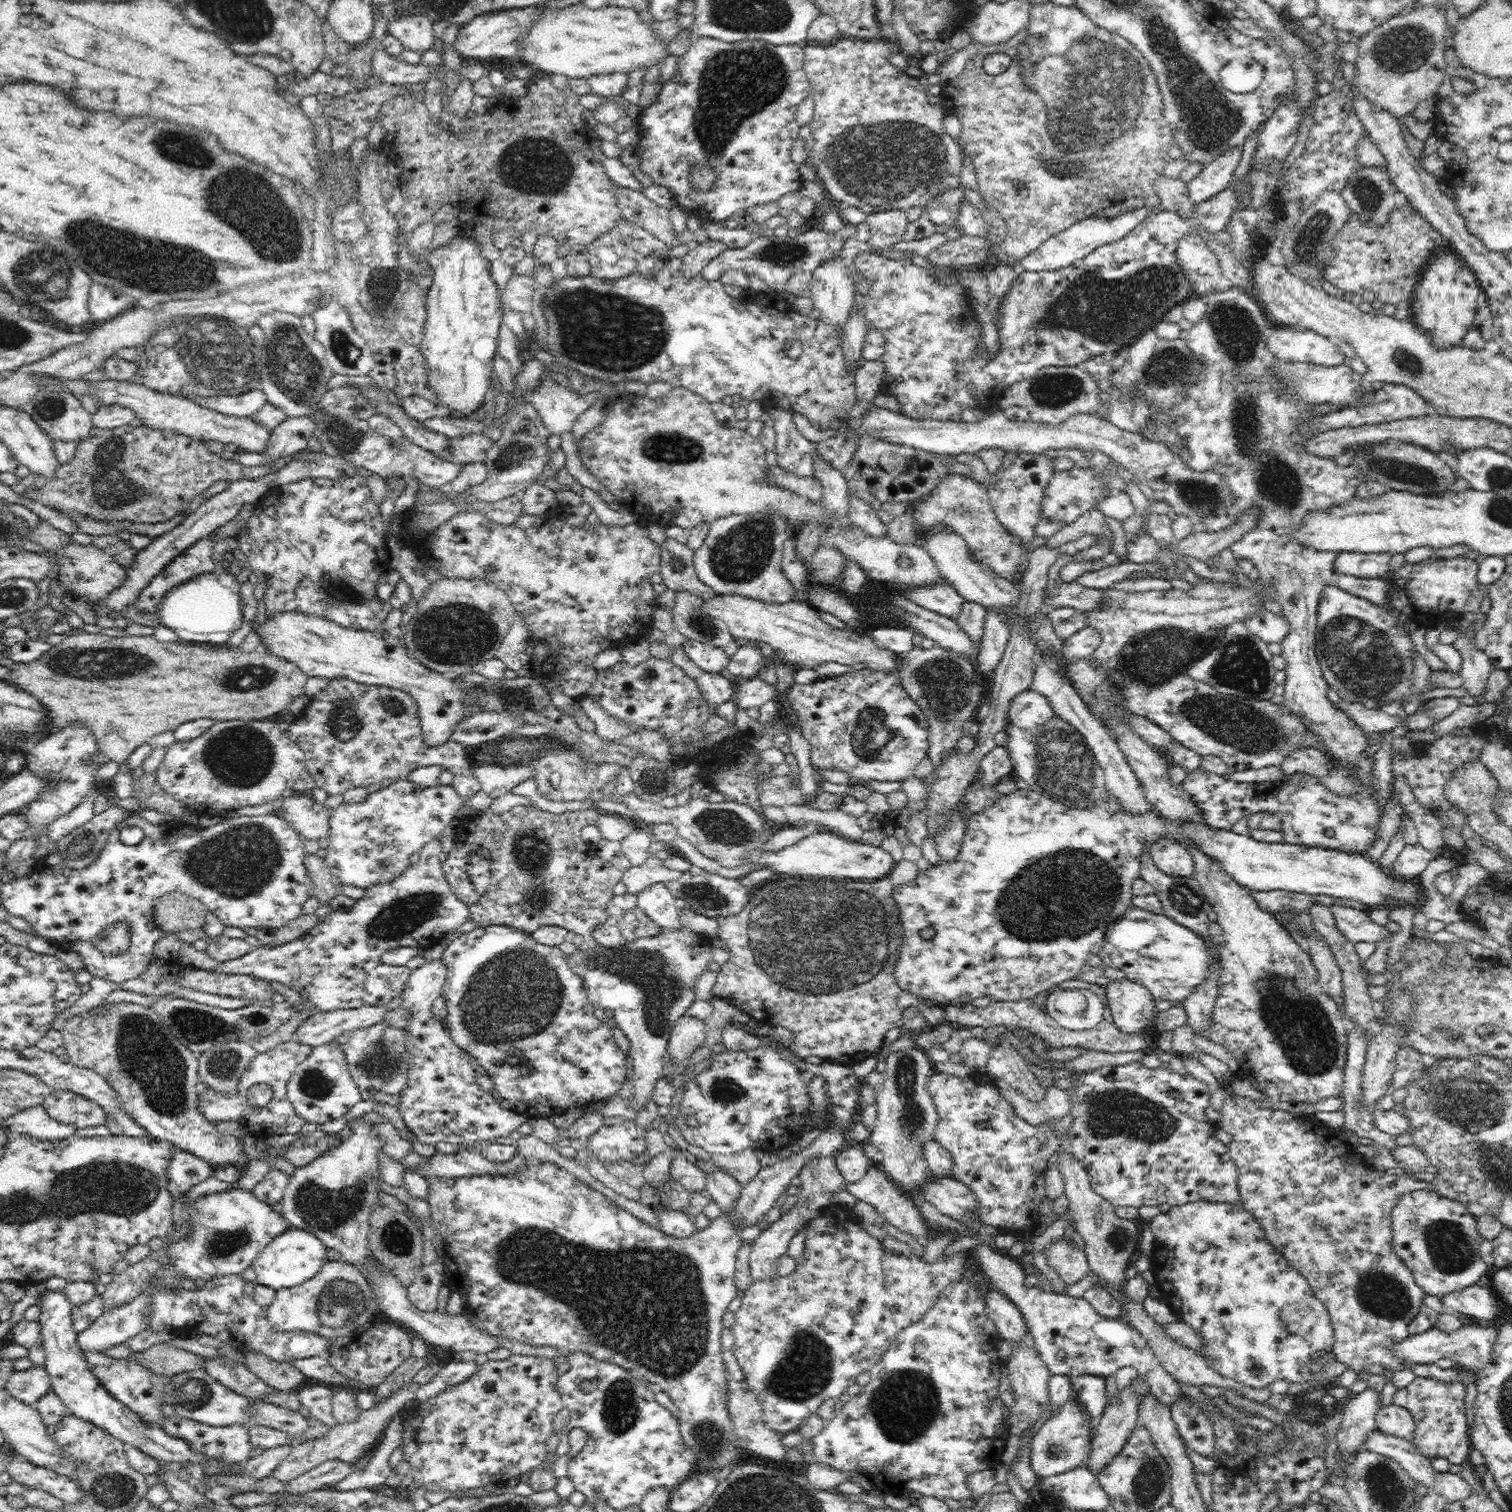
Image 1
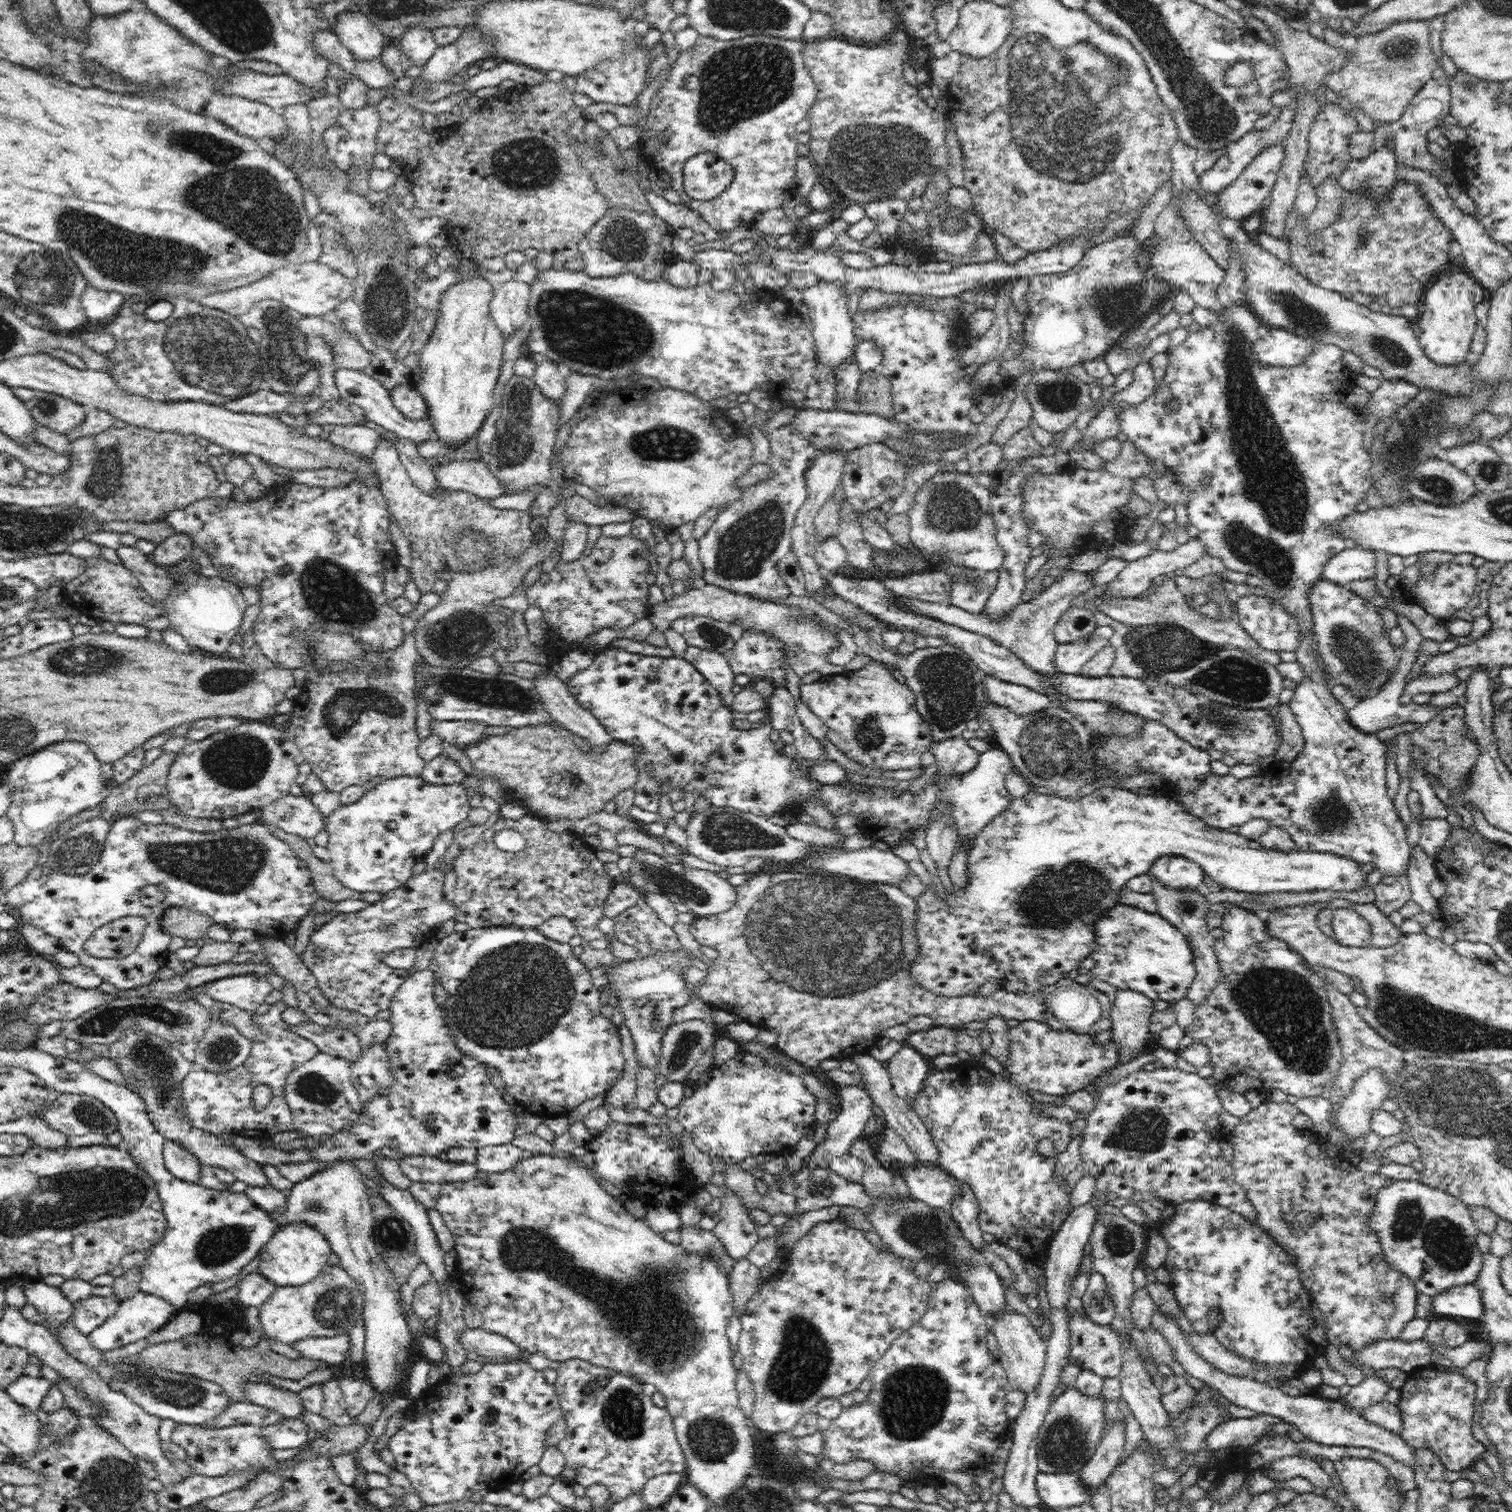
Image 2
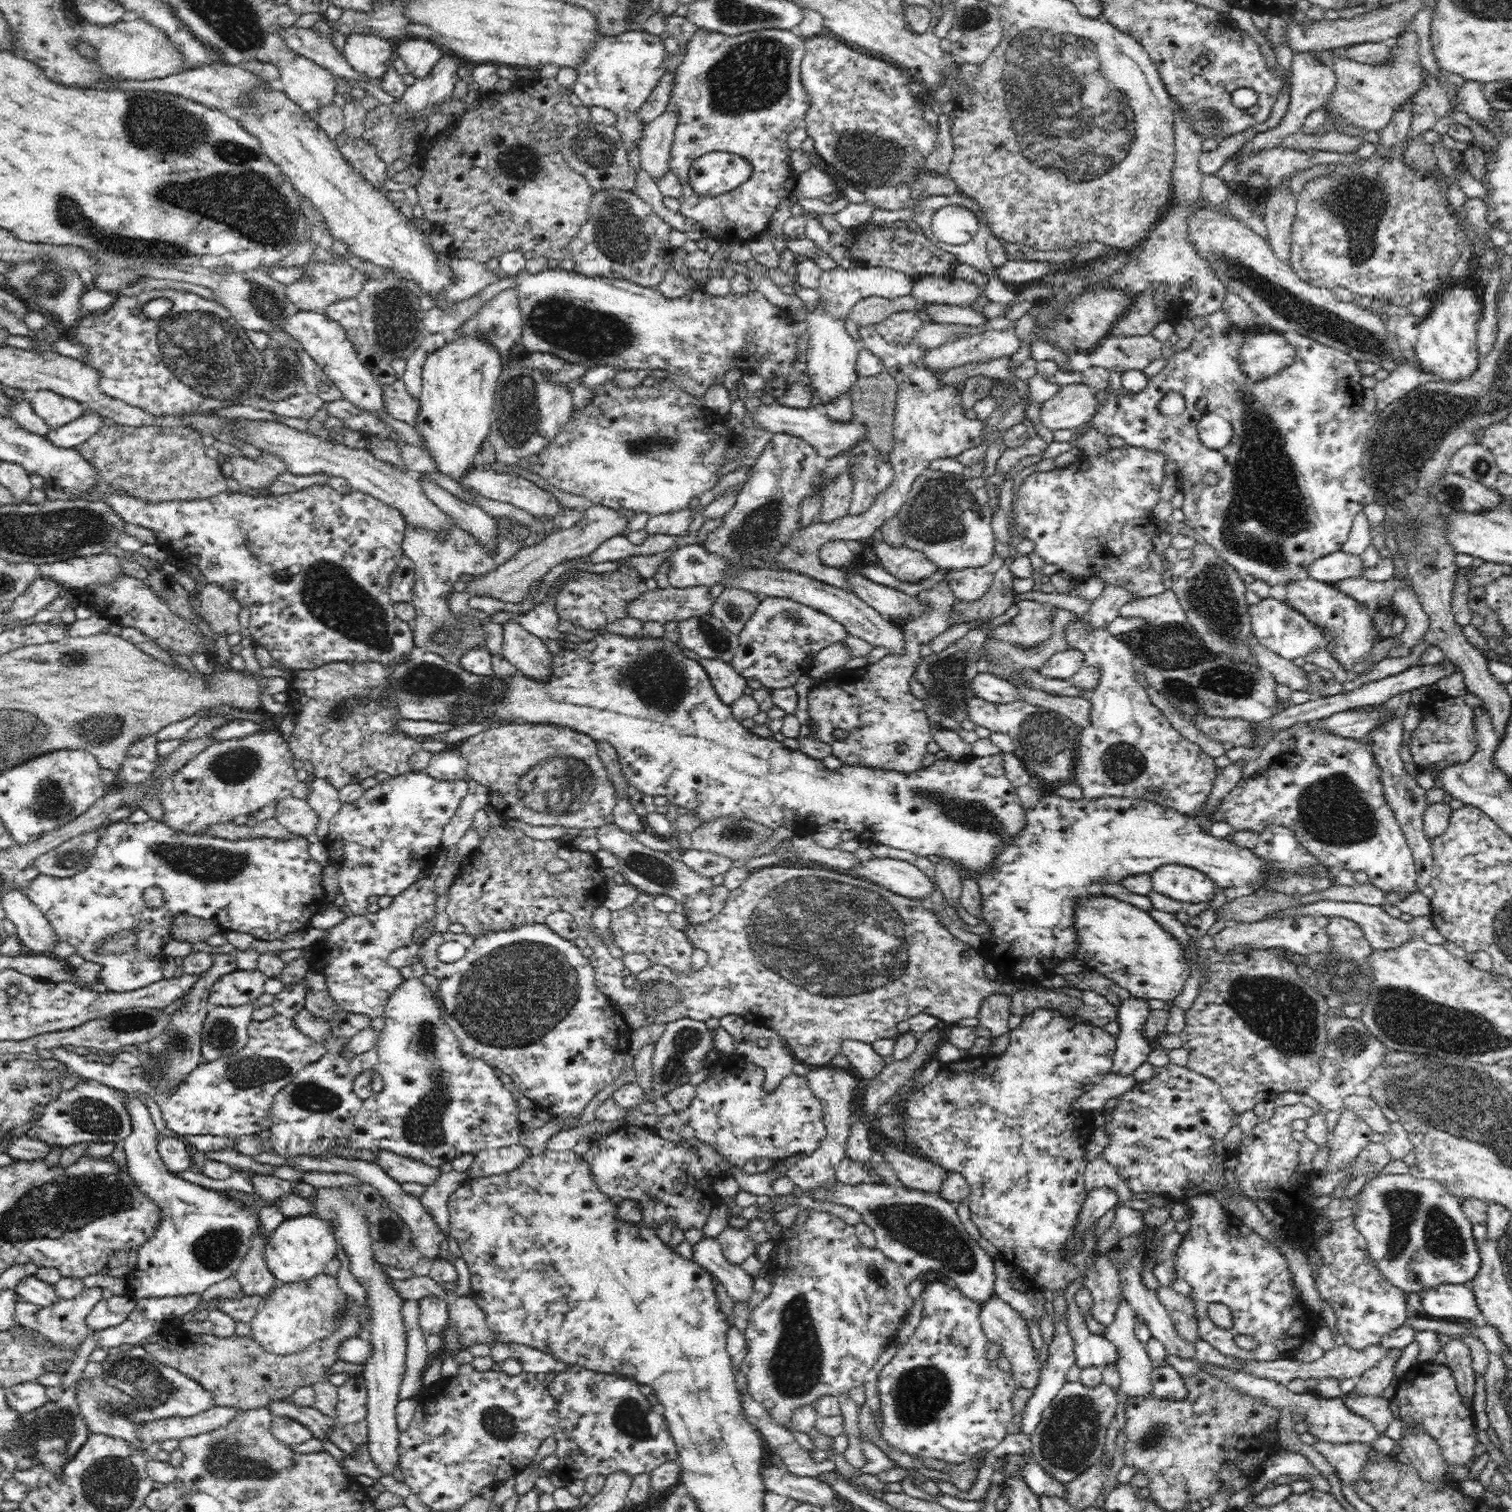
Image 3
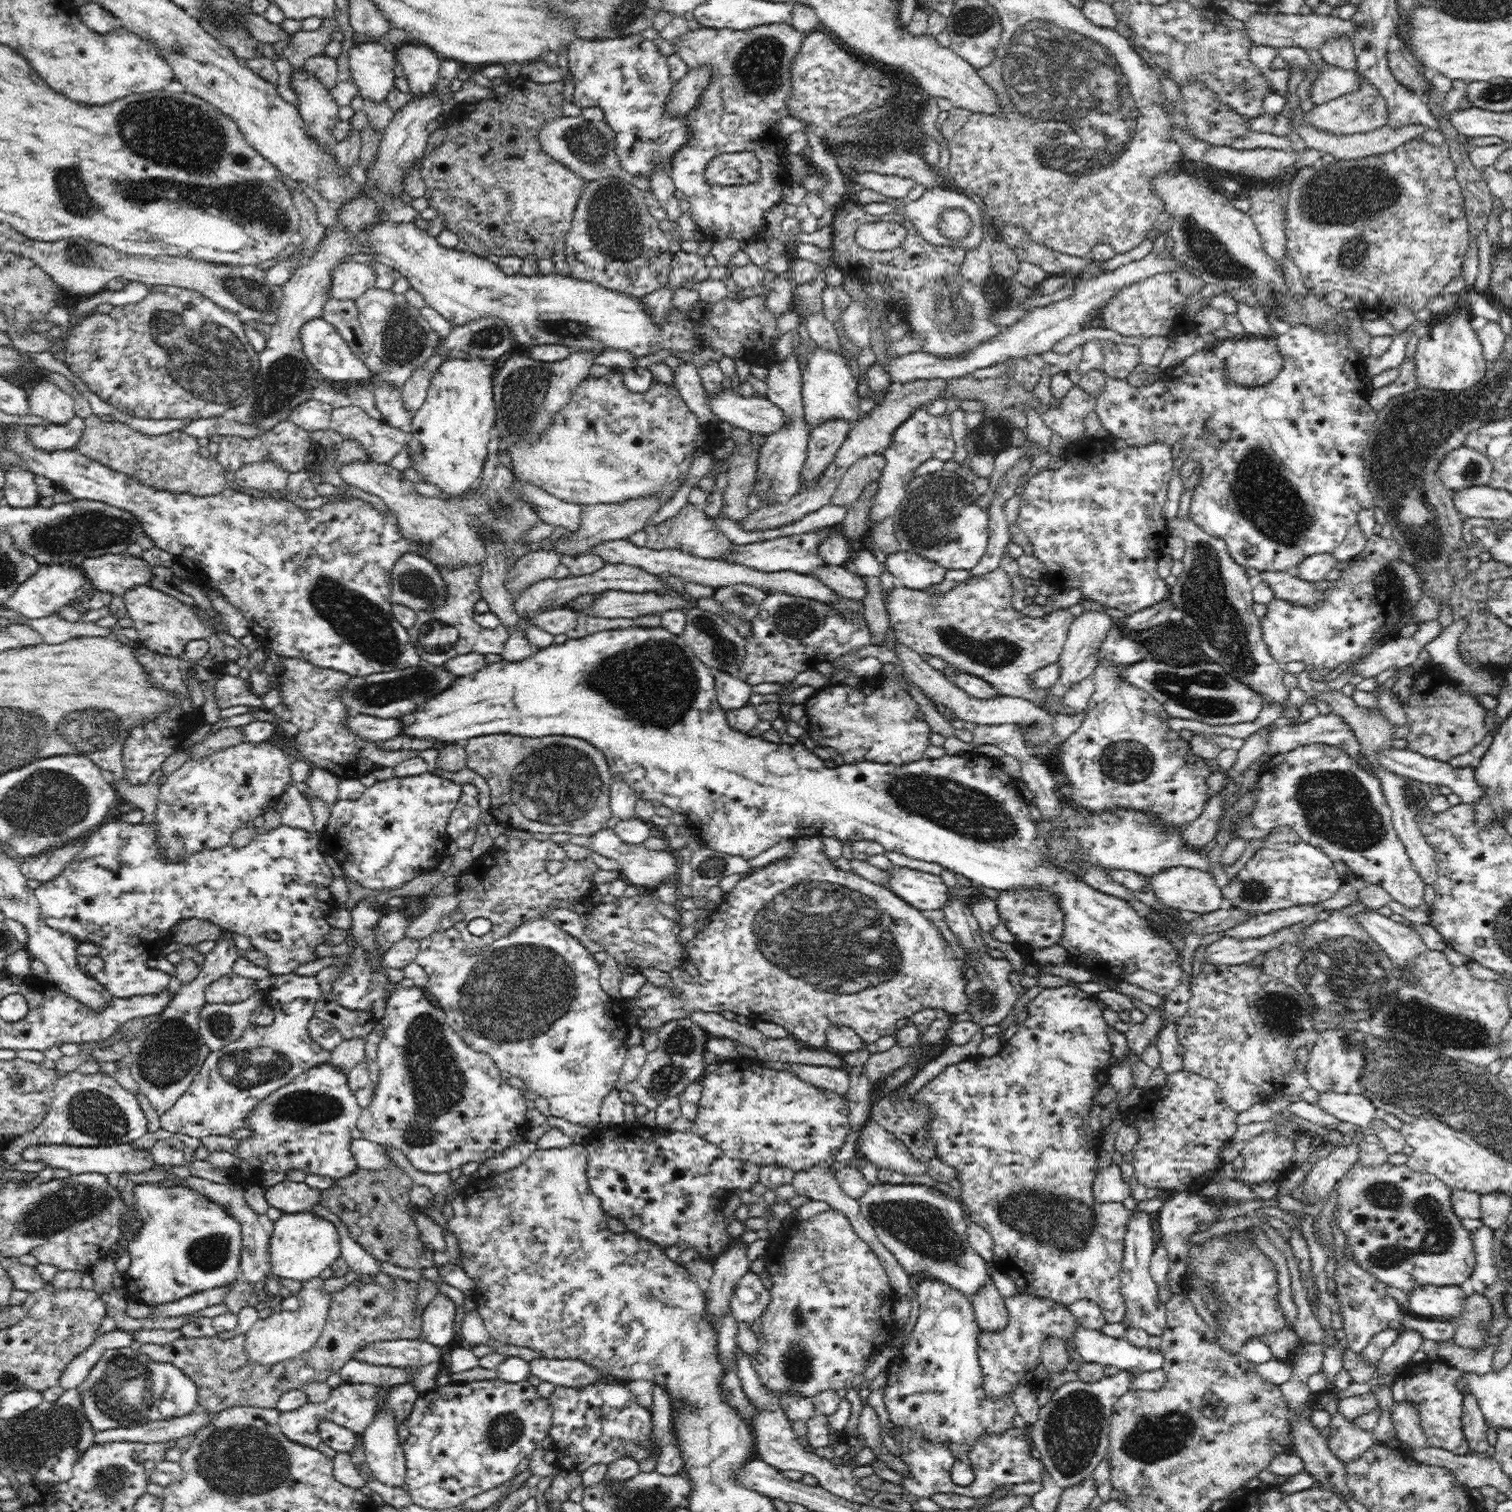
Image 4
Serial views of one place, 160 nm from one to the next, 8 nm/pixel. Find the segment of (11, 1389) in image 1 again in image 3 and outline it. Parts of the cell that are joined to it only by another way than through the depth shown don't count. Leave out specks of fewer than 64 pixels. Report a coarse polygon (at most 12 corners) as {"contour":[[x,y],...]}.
{"contour":[[39,1380],[5,1390],[7,1404],[20,1416],[48,1401]]}

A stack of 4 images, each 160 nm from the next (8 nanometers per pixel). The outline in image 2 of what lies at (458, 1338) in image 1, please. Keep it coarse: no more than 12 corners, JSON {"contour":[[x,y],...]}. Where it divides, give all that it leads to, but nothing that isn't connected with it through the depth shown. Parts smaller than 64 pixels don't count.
{"contour":[[465,1326],[460,1342],[473,1351],[506,1363],[531,1355],[509,1338],[482,1327]]}

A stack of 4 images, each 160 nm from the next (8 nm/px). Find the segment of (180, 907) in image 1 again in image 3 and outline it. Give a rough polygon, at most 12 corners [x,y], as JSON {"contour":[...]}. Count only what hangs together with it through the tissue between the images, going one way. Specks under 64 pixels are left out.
{"contour":[[178,914],[171,938],[190,944],[223,932],[214,922]]}

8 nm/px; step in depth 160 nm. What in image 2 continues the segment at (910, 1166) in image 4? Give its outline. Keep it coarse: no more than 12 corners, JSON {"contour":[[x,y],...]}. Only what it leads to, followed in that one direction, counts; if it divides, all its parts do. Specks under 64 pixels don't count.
{"contour":[[938,1165],[896,1171],[911,1198],[946,1208],[961,1180]]}

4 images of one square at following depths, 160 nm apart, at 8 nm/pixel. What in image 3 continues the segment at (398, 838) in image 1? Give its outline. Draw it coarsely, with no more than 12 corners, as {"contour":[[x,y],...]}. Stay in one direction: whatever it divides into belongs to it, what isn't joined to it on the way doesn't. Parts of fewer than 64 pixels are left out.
{"contour":[[388,777],[323,841],[354,916],[437,869],[464,779]]}

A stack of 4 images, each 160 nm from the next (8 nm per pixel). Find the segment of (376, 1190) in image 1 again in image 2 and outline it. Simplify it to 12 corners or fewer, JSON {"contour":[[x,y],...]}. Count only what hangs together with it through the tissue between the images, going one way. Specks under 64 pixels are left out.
{"contour":[[354,1159],[294,1183],[280,1226],[315,1226],[364,1297],[364,1378],[402,1382],[412,1335]]}

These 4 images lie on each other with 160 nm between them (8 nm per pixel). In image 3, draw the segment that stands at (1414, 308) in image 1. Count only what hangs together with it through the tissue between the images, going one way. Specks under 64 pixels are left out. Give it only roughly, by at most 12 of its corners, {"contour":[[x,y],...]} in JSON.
{"contour":[[1462,283],[1433,295],[1415,357],[1436,380],[1478,363],[1483,297]]}

